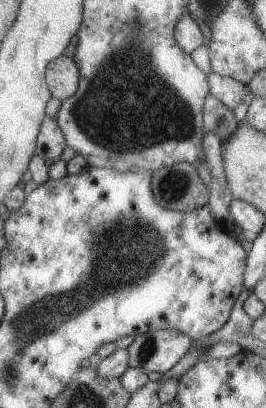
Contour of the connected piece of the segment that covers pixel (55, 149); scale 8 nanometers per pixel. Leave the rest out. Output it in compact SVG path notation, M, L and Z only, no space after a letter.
M44 116L35 141L35 154L44 161L57 161L66 142L55 118Z

